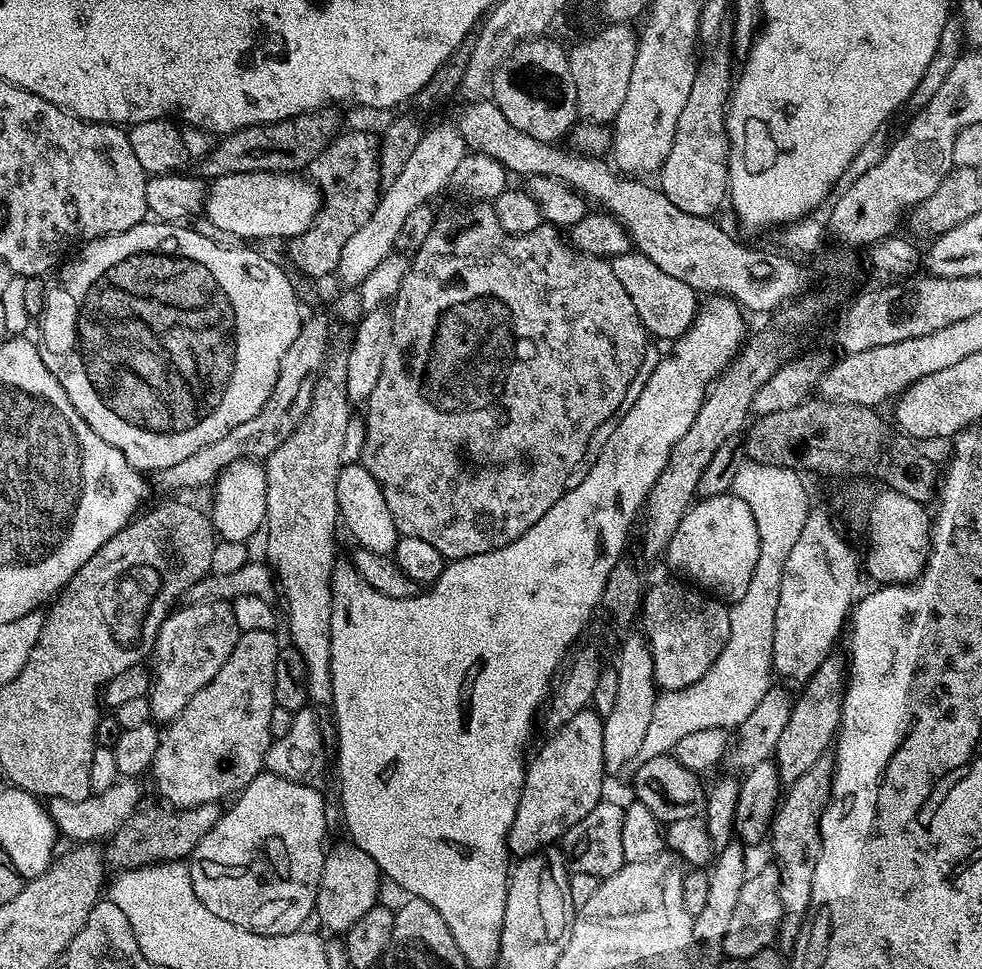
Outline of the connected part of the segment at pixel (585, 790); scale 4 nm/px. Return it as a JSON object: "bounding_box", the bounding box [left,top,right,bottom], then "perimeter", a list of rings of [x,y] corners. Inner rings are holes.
{"bounding_box":[508,710,606,857],"perimeter":[[[595,710],[574,714],[566,726],[547,737],[540,753],[527,761],[518,810],[508,831],[508,850],[513,857],[532,856],[542,848],[563,841],[574,824],[602,801],[606,780],[603,726],[603,719]]]}

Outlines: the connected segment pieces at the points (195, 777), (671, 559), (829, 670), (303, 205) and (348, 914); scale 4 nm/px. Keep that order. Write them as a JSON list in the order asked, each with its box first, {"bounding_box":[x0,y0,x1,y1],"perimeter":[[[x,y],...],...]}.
[{"bounding_box":[150,630,282,808],"perimeter":[[[266,630],[241,632],[234,650],[230,650],[230,658],[222,662],[222,670],[218,670],[218,674],[214,674],[214,678],[210,678],[210,682],[206,682],[206,686],[202,686],[190,702],[186,702],[186,710],[182,710],[182,714],[163,729],[160,745],[152,759],[150,777],[165,805],[197,808],[203,804],[227,801],[243,792],[255,776],[265,771],[266,750],[274,739],[270,730],[270,714],[277,708],[274,678],[282,651],[281,645],[276,645],[276,635],[275,631]]]},{"bounding_box":[666,494,758,602],"perimeter":[[[725,494],[702,500],[693,503],[678,530],[674,530],[666,559],[674,571],[689,576],[684,578],[697,589],[725,602],[735,602],[750,590],[750,578],[754,578],[754,566],[758,566],[758,526],[754,526],[754,514],[742,498]]]},{"bounding_box":[774,654,845,786],"perimeter":[[[831,654],[825,658],[825,661],[822,662],[814,674],[809,677],[806,686],[799,689],[801,690],[800,697],[797,695],[792,701],[790,722],[786,722],[782,734],[778,737],[778,746],[776,747],[774,757],[781,785],[789,786],[794,782],[798,782],[798,778],[802,778],[802,774],[806,774],[806,770],[810,770],[810,766],[814,766],[814,762],[818,762],[818,758],[825,756],[829,749],[833,747],[840,726],[840,714],[842,712],[842,706],[844,705],[845,687],[845,657],[843,655],[838,656],[838,654]]]},{"bounding_box":[203,172,322,241],"perimeter":[[[247,172],[217,176],[207,189],[203,211],[221,234],[241,236],[241,241],[272,240],[275,236],[300,236],[320,213],[322,197],[311,180],[290,172]]]},{"bounding_box":[314,842,382,934],"perimeter":[[[351,842],[336,844],[327,849],[320,885],[316,891],[316,907],[314,909],[315,919],[320,919],[332,934],[344,934],[348,929],[378,903],[376,896],[380,892],[380,880],[382,873],[379,866],[361,848]]]}]

